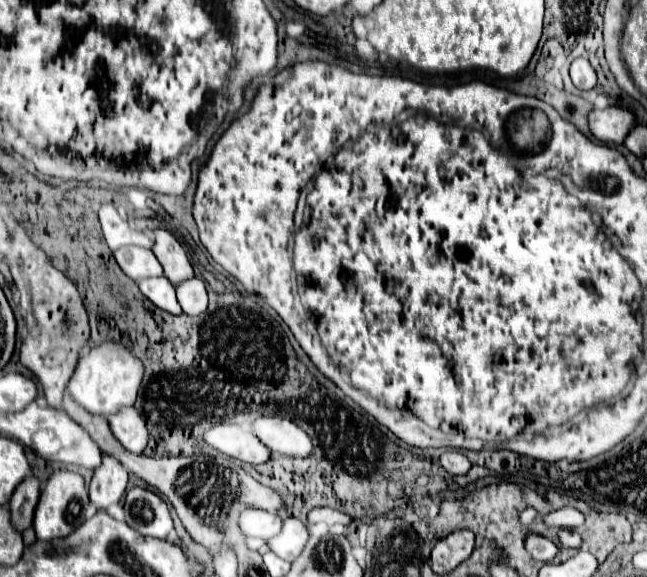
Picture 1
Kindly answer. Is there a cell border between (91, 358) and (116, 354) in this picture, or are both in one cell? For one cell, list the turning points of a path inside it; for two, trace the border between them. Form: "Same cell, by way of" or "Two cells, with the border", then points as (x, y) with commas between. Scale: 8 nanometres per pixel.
Same cell, by way of (104, 359)

